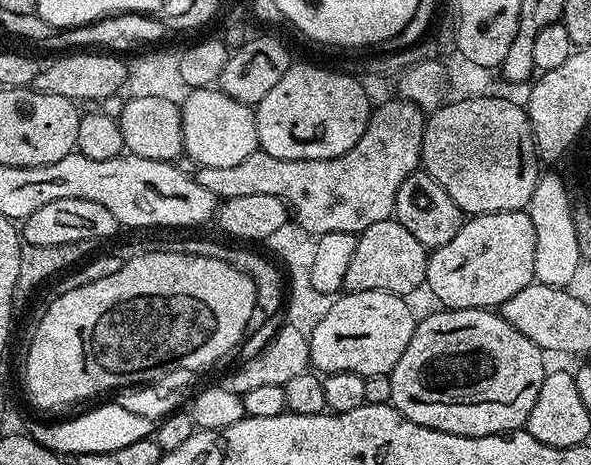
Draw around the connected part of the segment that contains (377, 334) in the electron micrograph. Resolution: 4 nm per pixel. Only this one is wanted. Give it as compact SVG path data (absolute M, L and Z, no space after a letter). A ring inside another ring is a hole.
M353 291L340 294L332 302L325 317L322 317L317 327L309 334L311 367L323 375L333 373L357 373L364 377L390 375L393 365L401 361L401 353L405 353L405 345L409 345L415 332L417 315L411 312L411 307L407 303L410 302L404 296L394 295L388 291Z

